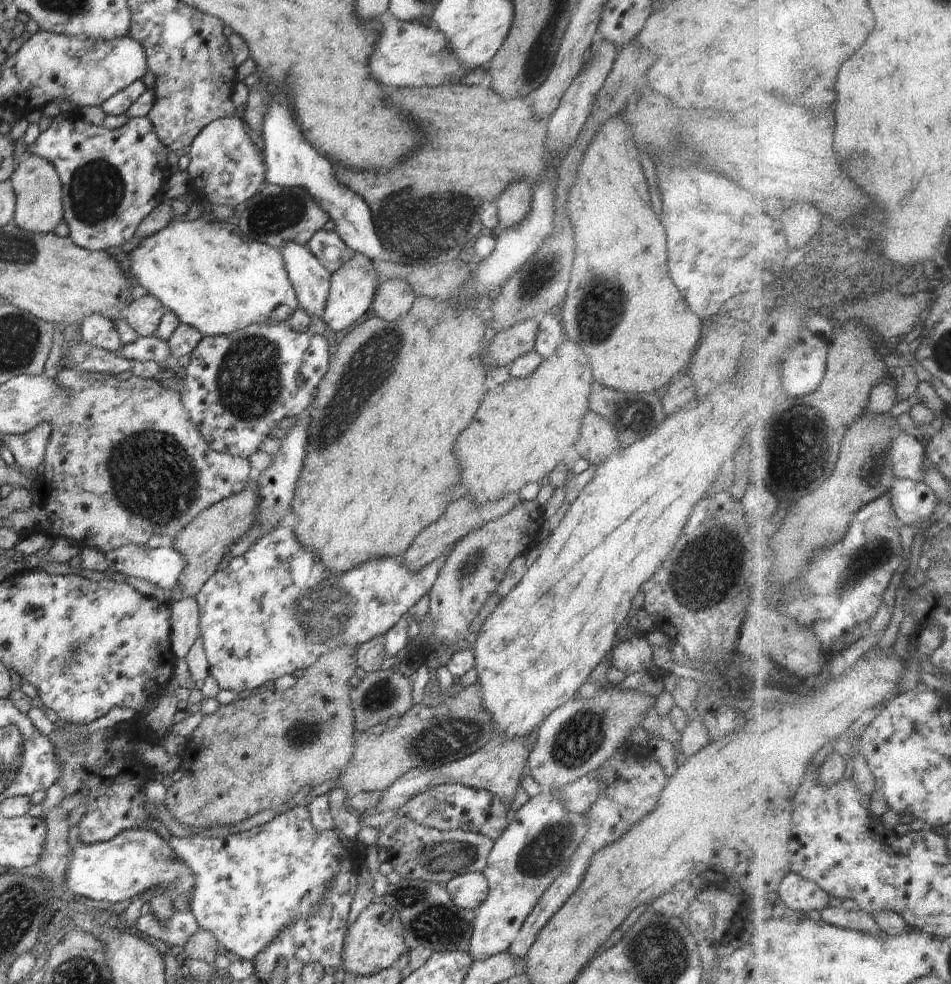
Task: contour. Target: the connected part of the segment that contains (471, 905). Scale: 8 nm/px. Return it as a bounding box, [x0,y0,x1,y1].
[444,872,489,912]

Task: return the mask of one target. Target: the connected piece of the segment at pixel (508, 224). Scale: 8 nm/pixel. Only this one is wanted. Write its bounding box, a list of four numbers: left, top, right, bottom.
[495,181,533,231]

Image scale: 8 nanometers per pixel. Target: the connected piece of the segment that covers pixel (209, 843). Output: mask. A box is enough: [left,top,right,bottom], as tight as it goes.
[165,804,353,960]

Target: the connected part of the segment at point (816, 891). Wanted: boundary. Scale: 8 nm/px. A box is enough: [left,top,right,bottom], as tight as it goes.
[780,872,831,913]

